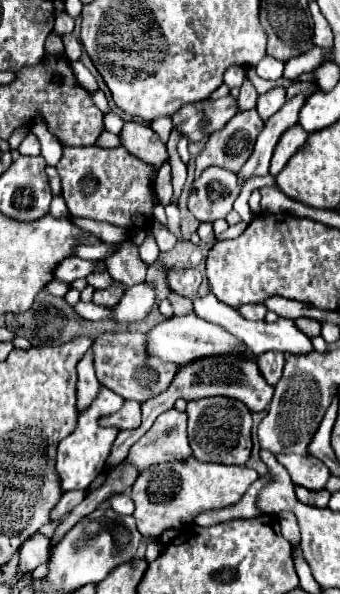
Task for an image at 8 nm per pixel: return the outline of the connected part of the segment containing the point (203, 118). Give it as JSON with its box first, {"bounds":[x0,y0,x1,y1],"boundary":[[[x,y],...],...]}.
{"bounds":[174,96,238,140],"boundary":[[[226,96],[220,100],[204,100],[182,106],[174,116],[174,126],[180,128],[190,140],[202,140],[210,136],[216,128],[222,128],[238,112],[238,98]]]}

